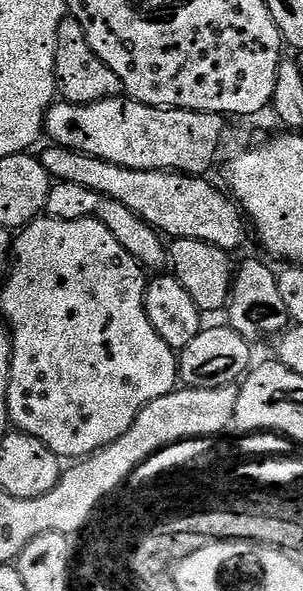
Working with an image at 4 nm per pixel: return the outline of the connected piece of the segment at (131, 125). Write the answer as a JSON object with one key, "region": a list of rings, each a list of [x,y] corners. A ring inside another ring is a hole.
{"region":[[[119,95],[117,97],[109,97],[103,101],[97,101],[91,105],[73,105],[70,101],[59,100],[57,103],[50,106],[49,111],[46,112],[46,123],[44,126],[45,136],[51,137],[55,146],[64,149],[75,149],[78,153],[84,155],[92,155],[96,159],[104,159],[108,163],[116,163],[120,167],[128,167],[129,169],[169,169],[171,171],[177,171],[179,173],[188,173],[191,175],[206,175],[209,174],[209,169],[217,163],[221,157],[230,159],[235,156],[238,144],[241,143],[242,137],[233,129],[227,118],[221,113],[197,113],[196,111],[188,111],[187,109],[157,109],[156,107],[148,107],[144,103],[139,101],[132,101],[125,96]]]}

